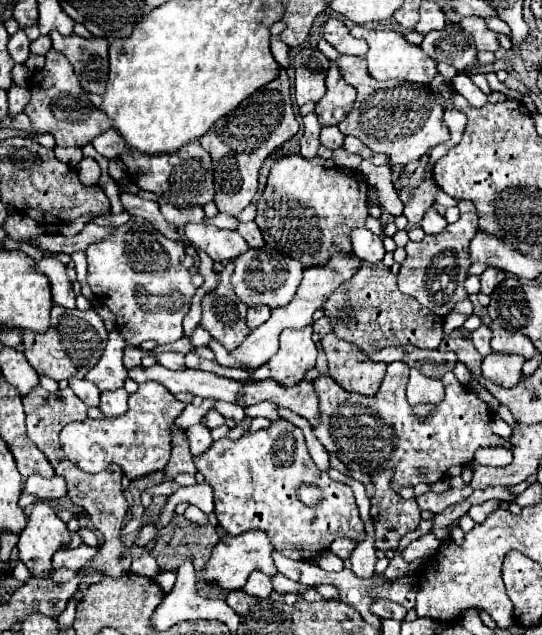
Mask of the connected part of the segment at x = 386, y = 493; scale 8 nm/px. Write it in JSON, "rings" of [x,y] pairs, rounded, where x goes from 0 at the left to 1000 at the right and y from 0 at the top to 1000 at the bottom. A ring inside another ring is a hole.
{"rings":[[[721,742],[685,748],[692,776],[685,783],[685,820],[692,827],[692,865],[732,865],[740,846],[766,836],[777,802],[766,786],[744,786],[721,773]]]}

